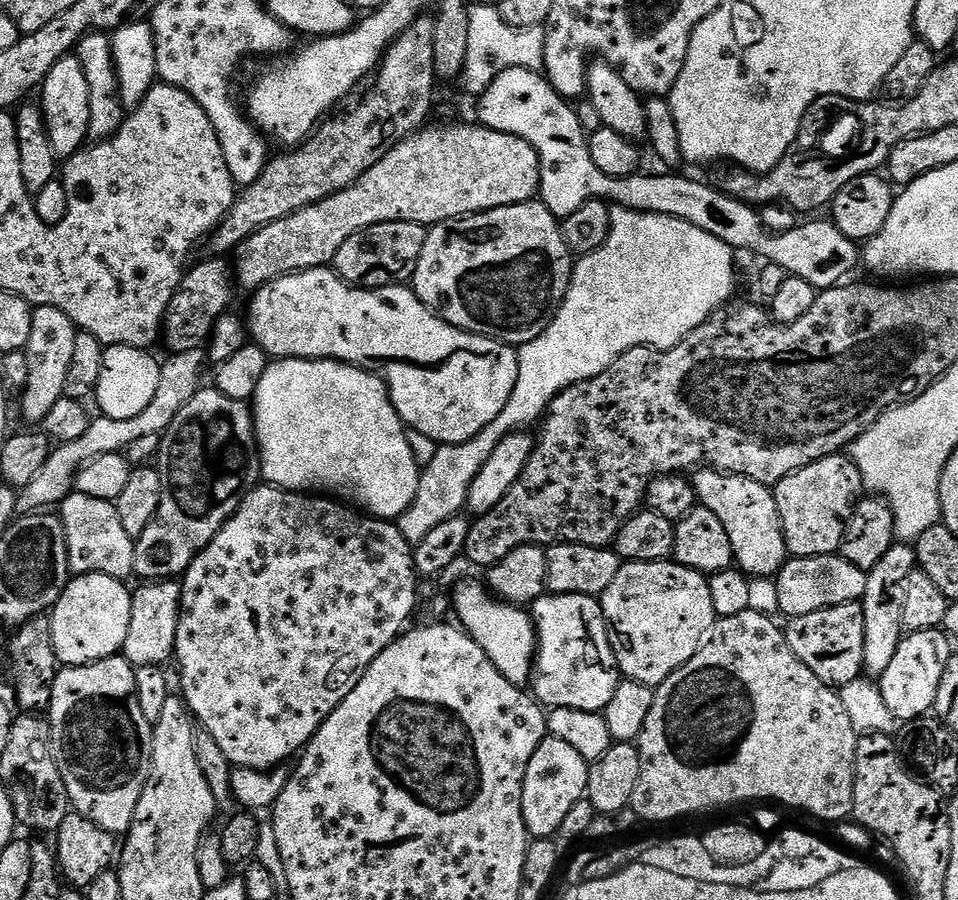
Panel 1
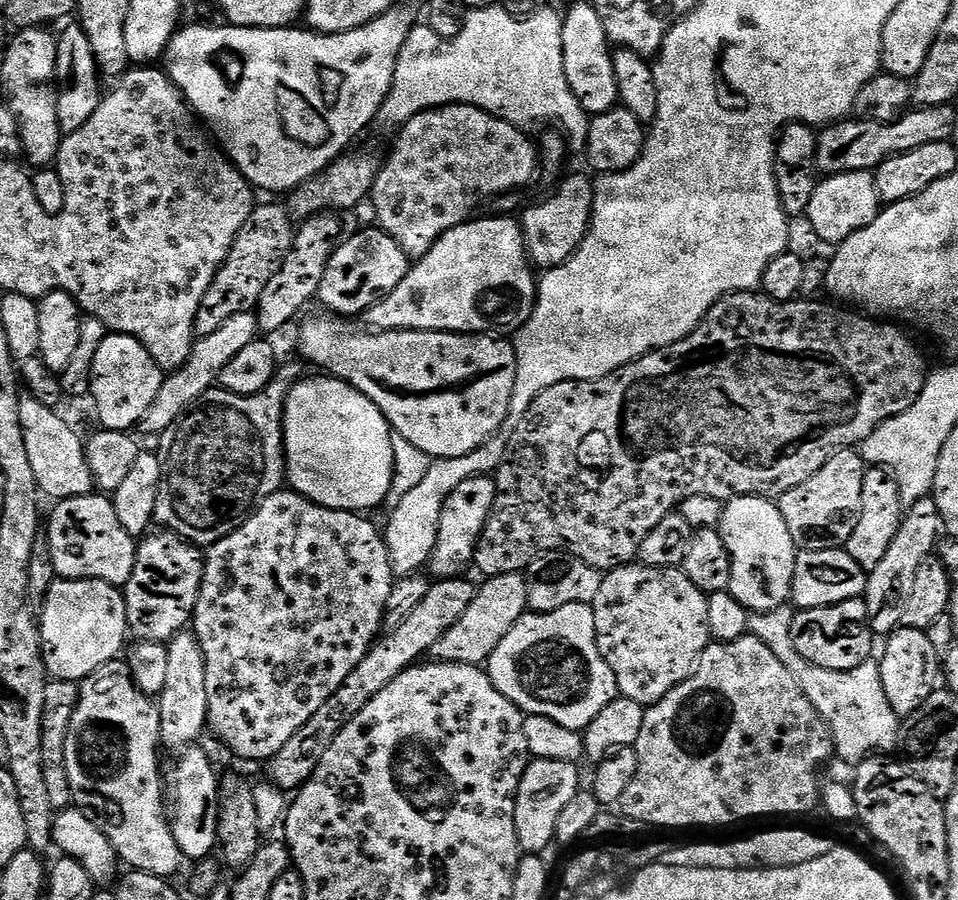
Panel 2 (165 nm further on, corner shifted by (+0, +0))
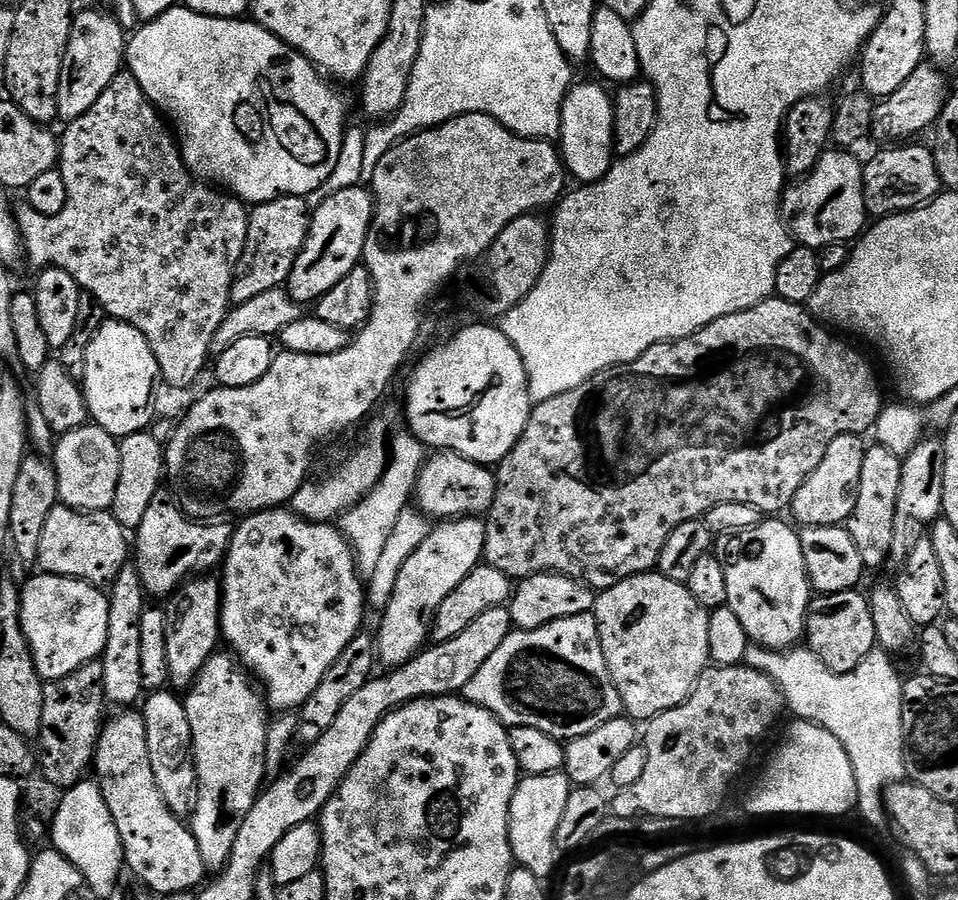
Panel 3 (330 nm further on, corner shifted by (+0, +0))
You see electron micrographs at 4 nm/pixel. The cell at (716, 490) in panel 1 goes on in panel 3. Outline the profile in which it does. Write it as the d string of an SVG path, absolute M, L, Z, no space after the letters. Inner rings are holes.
M766 518L758 526L746 526L746 530L719 533L714 540L714 555L722 562L722 571L726 574L726 606L738 614L742 630L746 630L751 643L781 650L799 645L805 639L804 620L814 599L814 589L802 558L800 533L788 524L783 524L780 518Z

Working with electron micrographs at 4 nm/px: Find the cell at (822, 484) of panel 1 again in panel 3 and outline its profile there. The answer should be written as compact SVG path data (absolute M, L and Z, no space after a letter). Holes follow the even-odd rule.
M842 434L830 442L822 462L818 462L818 470L802 482L798 494L794 494L792 499L791 519L800 528L847 525L850 514L854 514L854 502L858 502L858 478L862 478L862 458L866 447L862 441L860 436Z

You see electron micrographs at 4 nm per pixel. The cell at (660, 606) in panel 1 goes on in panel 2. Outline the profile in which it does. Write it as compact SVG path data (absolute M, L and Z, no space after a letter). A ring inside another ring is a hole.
M633 562L625 564L623 568L616 568L613 572L605 575L602 587L598 590L598 598L594 598L591 606L594 614L594 630L596 631L598 650L602 654L602 658L606 658L606 666L610 666L610 670L614 670L616 690L619 695L630 698L639 704L651 706L657 704L662 698L666 698L666 694L670 694L670 690L674 690L674 686L686 682L686 678L692 676L692 672L700 663L700 655L708 649L712 635L710 618L706 614L708 597L709 593L698 590L698 586L694 586L694 582L690 582L690 578L680 568L651 568L645 564Z

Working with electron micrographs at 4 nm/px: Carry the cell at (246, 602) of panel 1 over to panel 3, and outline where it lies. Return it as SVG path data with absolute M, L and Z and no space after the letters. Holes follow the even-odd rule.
M275 508L263 509L257 513L247 515L240 526L235 527L232 534L231 544L228 552L222 562L222 568L225 568L222 574L222 614L220 616L220 584L215 580L215 575L204 574L199 578L189 578L167 597L166 603L163 605L164 617L166 618L166 666L168 667L168 682L173 689L187 690L192 687L196 680L196 675L202 670L202 666L206 666L206 662L211 656L217 655L216 648L216 627L219 626L227 644L235 657L248 669L254 676L255 674L264 682L263 691L266 693L266 703L269 709L275 710L277 713L287 712L289 710L299 709L300 705L305 704L307 700L314 694L314 690L318 690L318 682L322 682L322 678L326 678L326 670L330 670L330 666L334 666L334 662L338 659L338 654L342 654L342 650L346 650L346 646L350 646L350 642L355 636L359 636L364 624L364 608L366 609L366 584L360 574L360 569L356 566L356 558L352 551L352 545L348 543L347 536L340 531L339 527L332 522L309 521L302 519L291 509Z

